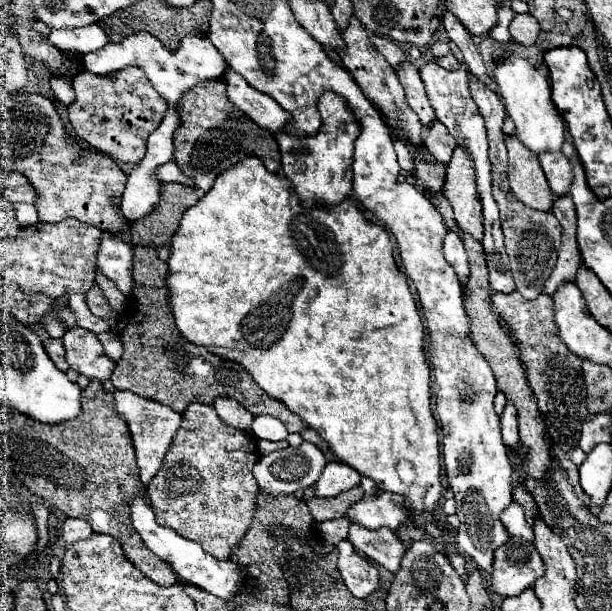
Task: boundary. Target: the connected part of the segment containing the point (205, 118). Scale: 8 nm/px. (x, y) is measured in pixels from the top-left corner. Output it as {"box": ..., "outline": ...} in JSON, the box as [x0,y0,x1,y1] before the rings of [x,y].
{"box":[173,79,281,193],"outline":[[[223,79],[203,81],[195,89],[187,91],[179,101],[179,115],[181,127],[173,135],[173,159],[199,191],[207,193],[213,187],[217,175],[251,155],[259,157],[265,163],[267,171],[279,173],[281,153],[277,149],[273,133],[259,127],[255,121],[251,121],[245,113],[241,113],[227,101]]]}

